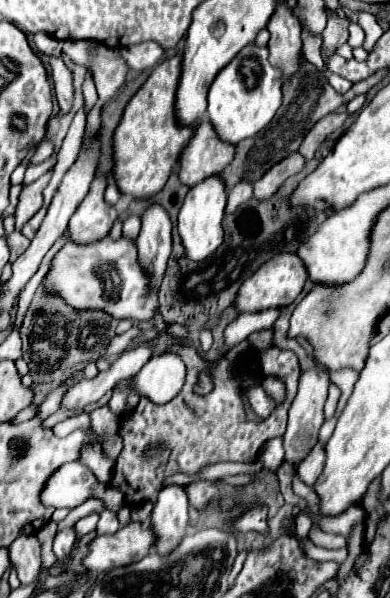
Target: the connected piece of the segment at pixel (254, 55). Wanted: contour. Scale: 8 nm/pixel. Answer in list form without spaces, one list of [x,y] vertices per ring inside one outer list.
[[[247,45],[227,67],[219,71],[211,89],[209,89],[209,107],[207,117],[213,125],[217,137],[223,143],[239,143],[247,137],[259,133],[277,113],[281,105],[281,83],[279,71],[273,69],[267,61],[267,47]]]

